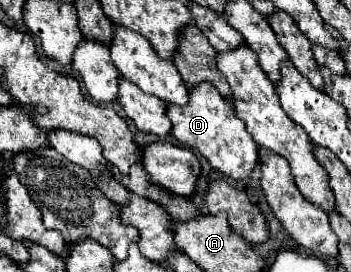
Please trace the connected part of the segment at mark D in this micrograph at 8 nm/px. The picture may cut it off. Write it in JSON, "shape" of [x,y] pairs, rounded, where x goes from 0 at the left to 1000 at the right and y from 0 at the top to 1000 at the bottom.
{"shape":[[[573,301],[544,331],[544,360],[533,390],[493,390],[481,382],[476,426],[493,434],[493,500],[550,551],[561,551],[573,574],[590,581],[607,625],[664,654],[664,662],[698,662],[715,647],[721,618],[738,603],[738,544],[721,515],[721,500],[704,485],[698,456],[670,434],[664,390],[624,346],[624,331],[595,309]]]}

